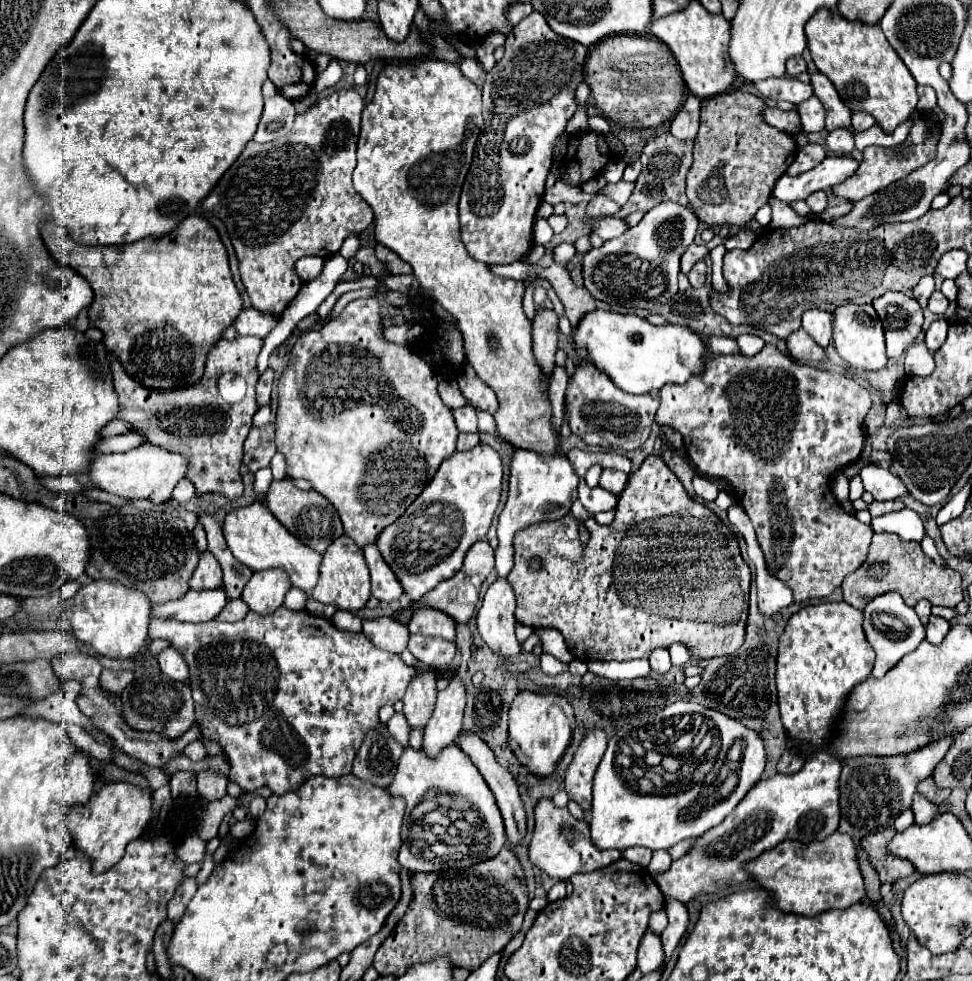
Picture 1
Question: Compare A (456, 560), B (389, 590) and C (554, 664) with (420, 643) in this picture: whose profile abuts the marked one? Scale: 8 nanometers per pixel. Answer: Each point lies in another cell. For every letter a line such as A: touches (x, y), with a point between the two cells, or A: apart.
A: apart
B: apart
C: apart

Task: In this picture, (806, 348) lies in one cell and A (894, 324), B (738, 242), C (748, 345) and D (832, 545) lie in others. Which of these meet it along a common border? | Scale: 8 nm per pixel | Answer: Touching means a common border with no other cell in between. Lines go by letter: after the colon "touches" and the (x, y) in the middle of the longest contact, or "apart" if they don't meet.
A: apart
B: apart
C: apart
D: touches (801, 362)

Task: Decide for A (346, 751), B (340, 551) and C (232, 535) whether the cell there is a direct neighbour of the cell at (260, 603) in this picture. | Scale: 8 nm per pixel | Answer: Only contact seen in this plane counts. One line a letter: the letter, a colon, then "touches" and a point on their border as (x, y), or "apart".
A: touches (264, 615)
B: apart
C: touches (277, 568)

